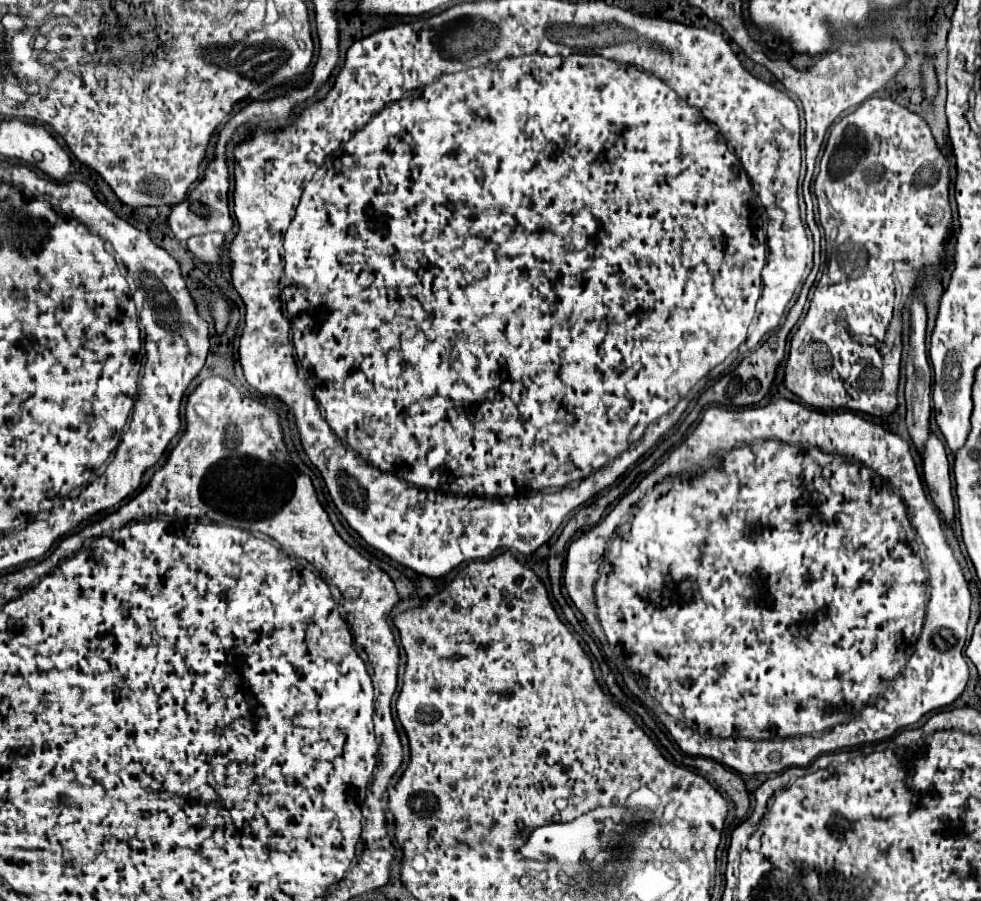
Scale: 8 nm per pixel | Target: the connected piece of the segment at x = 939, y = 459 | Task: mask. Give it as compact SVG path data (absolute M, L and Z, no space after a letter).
M935 433L929 435L925 451L923 451L923 477L929 489L929 495L935 507L941 511L945 525L953 525L953 493L951 493L951 479L949 479L949 461L943 443L937 439Z

